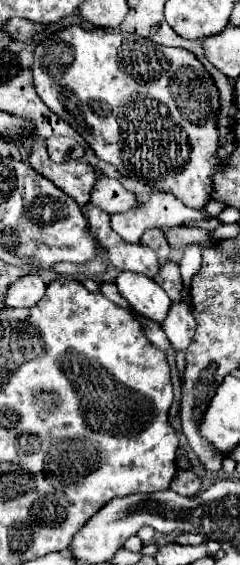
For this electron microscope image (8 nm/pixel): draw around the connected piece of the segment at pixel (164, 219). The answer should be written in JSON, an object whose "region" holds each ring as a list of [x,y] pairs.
{"region":[[[153,192],[153,194],[145,196],[143,198],[143,204],[139,204],[137,208],[127,210],[123,214],[111,214],[111,228],[123,240],[127,240],[127,242],[139,242],[141,240],[141,234],[147,228],[159,228],[159,230],[167,232],[167,230],[179,226],[183,220],[197,220],[197,218],[199,218],[199,210],[193,210],[193,208],[185,206],[173,194],[169,194],[169,192]]]}

